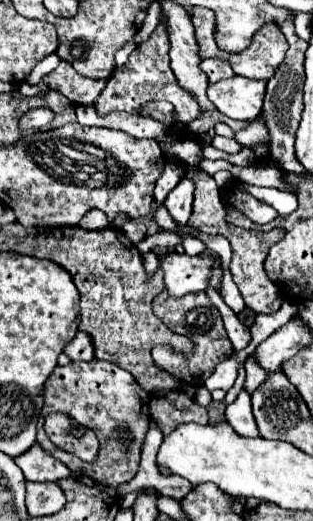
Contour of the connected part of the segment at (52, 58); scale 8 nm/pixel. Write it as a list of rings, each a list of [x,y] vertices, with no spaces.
[[[53,52],[53,54],[49,54],[47,58],[43,58],[37,66],[35,66],[35,70],[31,72],[31,76],[27,78],[27,82],[29,84],[37,84],[37,80],[41,80],[45,74],[49,74],[57,64],[59,64],[61,60],[59,60],[59,56],[57,56],[57,52]]]

